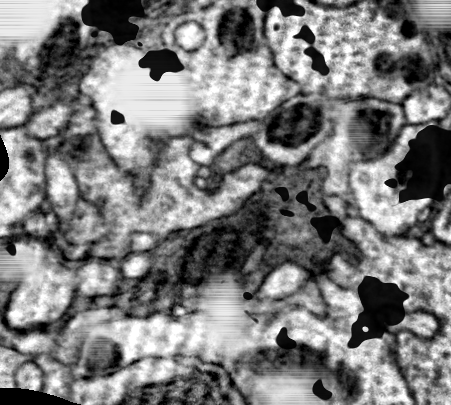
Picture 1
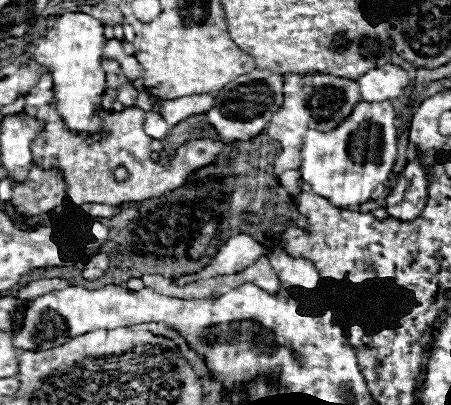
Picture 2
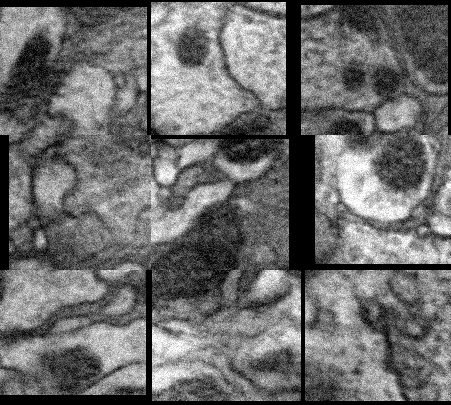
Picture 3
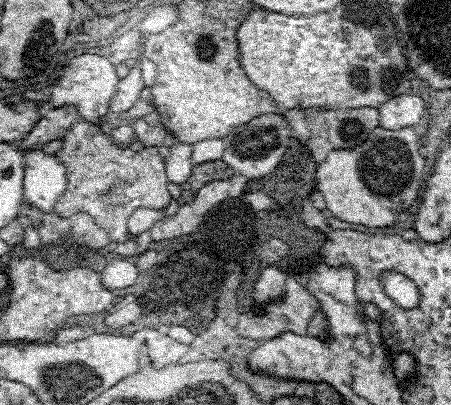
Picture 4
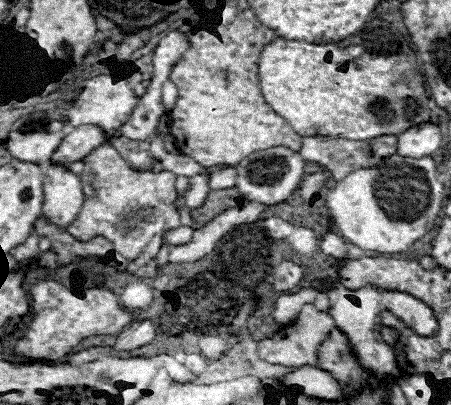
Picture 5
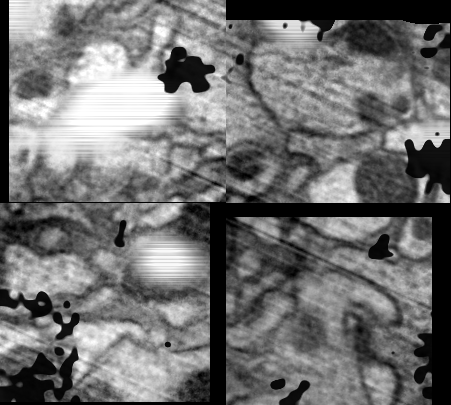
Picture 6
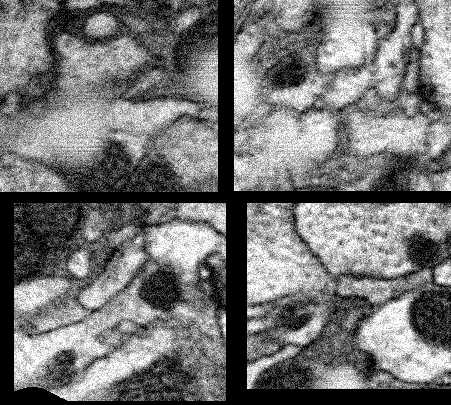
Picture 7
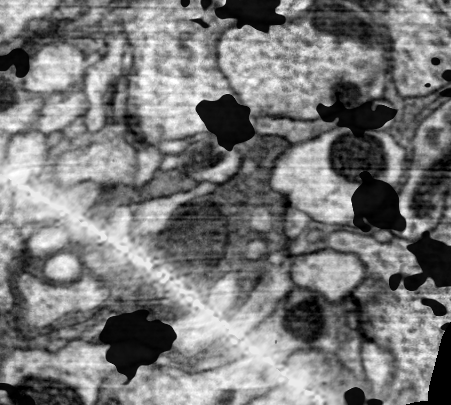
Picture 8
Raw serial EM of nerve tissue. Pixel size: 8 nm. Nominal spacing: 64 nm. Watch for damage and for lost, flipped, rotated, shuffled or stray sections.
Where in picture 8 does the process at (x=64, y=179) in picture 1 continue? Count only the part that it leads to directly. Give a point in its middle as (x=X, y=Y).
(x=27, y=155)

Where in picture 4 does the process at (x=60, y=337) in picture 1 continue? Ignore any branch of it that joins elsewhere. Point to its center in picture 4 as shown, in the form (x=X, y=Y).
(x=73, y=334)

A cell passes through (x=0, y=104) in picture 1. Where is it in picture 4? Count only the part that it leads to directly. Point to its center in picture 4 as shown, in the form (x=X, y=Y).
(x=7, y=121)

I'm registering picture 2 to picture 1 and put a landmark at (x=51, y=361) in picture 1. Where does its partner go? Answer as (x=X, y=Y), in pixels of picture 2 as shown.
(x=2, y=331)

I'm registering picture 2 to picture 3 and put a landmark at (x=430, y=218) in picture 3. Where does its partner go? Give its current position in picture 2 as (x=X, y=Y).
(x=389, y=199)

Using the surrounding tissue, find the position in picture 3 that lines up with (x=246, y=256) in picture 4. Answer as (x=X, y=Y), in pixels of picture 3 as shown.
(x=233, y=260)

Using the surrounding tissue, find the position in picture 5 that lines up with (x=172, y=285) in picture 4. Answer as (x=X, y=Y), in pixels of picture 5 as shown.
(x=188, y=310)

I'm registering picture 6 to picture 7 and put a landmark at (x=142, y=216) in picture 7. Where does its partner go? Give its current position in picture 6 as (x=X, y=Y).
(x=295, y=260)

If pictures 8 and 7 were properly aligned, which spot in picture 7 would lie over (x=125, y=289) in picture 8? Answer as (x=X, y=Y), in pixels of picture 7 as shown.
(x=164, y=46)

